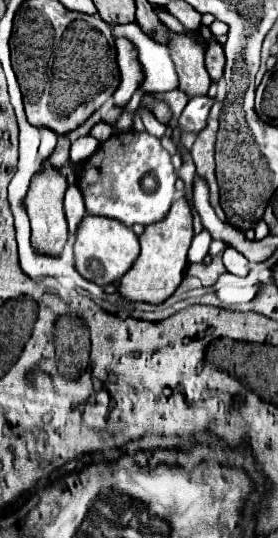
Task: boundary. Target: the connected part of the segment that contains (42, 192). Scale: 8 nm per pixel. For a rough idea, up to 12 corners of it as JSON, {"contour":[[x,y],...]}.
{"contour":[[53,166],[31,178],[23,204],[33,246],[61,254],[67,178]]}

